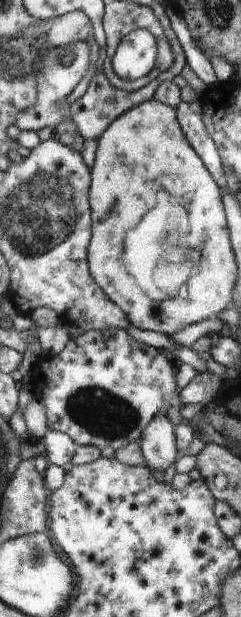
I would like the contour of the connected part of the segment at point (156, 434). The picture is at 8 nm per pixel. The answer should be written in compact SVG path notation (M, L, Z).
M159 414L153 418L153 422L144 430L144 437L139 441L149 469L165 472L165 468L175 462L179 449L175 448L175 436L176 426L171 424L167 416Z

